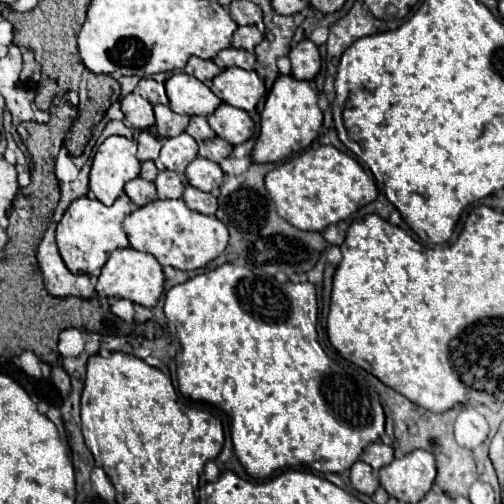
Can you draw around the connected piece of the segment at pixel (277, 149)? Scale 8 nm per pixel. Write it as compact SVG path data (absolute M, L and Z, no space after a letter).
M280 75L268 93L264 111L260 115L260 135L252 149L254 163L278 163L284 161L306 147L316 139L322 125L322 111L318 107L316 91L308 85L308 81L298 81L294 77Z

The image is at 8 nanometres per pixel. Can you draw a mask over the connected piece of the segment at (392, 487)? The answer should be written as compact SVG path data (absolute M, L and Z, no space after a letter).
M412 451L380 469L380 485L402 503L418 503L436 479L436 461L428 451Z

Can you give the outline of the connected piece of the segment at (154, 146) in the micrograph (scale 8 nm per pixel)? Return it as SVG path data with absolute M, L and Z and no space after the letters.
M142 131L142 133L140 133L140 137L137 139L136 153L136 157L138 157L140 161L148 161L148 159L156 161L160 149L162 149L162 141L160 141L156 135L152 135L150 131Z

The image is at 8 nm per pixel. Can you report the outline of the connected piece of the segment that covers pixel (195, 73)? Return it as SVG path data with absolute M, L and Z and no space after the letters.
M190 57L184 71L186 71L188 75L200 79L200 81L210 81L210 79L214 79L222 69L220 69L214 61L204 61L204 59L200 59L200 57Z

